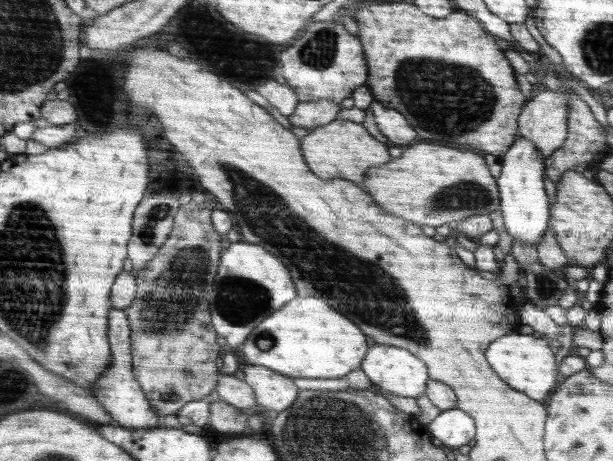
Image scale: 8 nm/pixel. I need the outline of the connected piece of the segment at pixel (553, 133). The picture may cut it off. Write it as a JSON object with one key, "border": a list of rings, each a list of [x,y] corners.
{"border":[[[545,88],[535,91],[520,114],[520,137],[530,139],[544,160],[566,141],[568,133],[568,93]]]}

